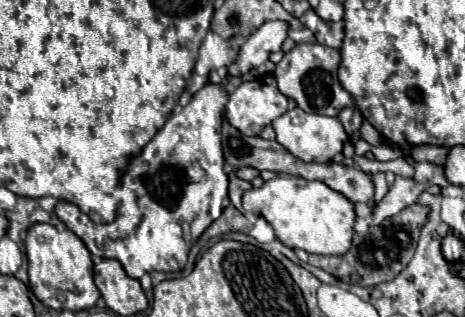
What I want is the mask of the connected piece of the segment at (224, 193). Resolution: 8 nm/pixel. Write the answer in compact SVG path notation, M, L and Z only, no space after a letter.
M224 80L224 82L216 82L216 84L214 84L214 82L208 82L204 88L200 88L200 90L192 96L192 100L180 110L180 114L172 114L172 116L168 118L168 122L164 124L164 128L158 130L158 134L142 148L142 152L128 162L128 166L126 166L126 170L124 170L124 174L122 174L122 178L120 178L120 186L118 186L120 190L122 190L122 188L128 188L128 192L122 194L122 202L120 202L120 206L118 206L116 220L114 220L112 224L94 224L94 222L90 222L88 216L84 216L84 212L80 212L76 204L70 204L70 202L58 202L58 204L56 204L56 208L54 208L56 216L86 244L86 248L90 250L92 256L118 260L130 278L142 278L146 272L154 272L154 270L178 272L178 270L182 270L182 268L186 266L188 252L190 252L192 244L200 238L200 234L202 234L202 232L222 214L222 210L228 206L228 176L226 176L224 170L222 170L222 166L224 166L224 156L222 156L222 134L220 134L222 114L224 114L224 106L226 106L226 102L228 102L228 94L230 94L230 84L228 84L226 80Z

